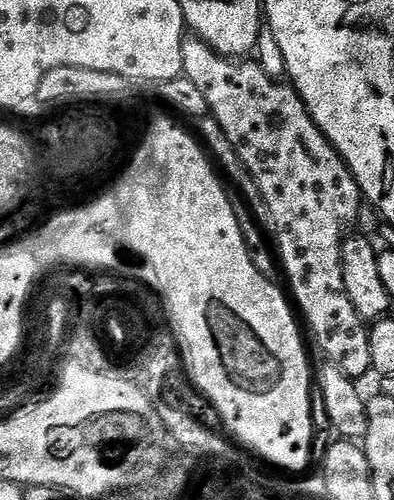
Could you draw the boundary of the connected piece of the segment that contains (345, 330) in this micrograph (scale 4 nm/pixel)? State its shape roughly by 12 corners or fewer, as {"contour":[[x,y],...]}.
{"contour":[[182,43],[276,228],[274,249],[327,364],[361,379],[346,295],[362,194],[291,84]]}

